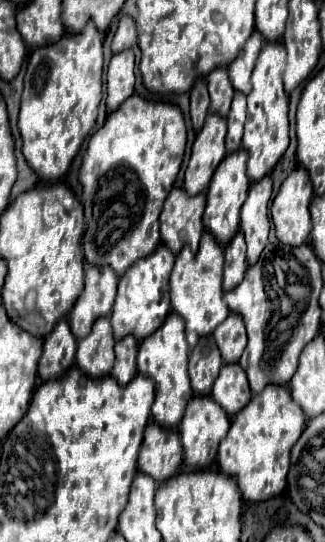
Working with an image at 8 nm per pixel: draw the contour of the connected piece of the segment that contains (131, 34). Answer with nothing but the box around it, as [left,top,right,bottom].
[111,16,137,52]

